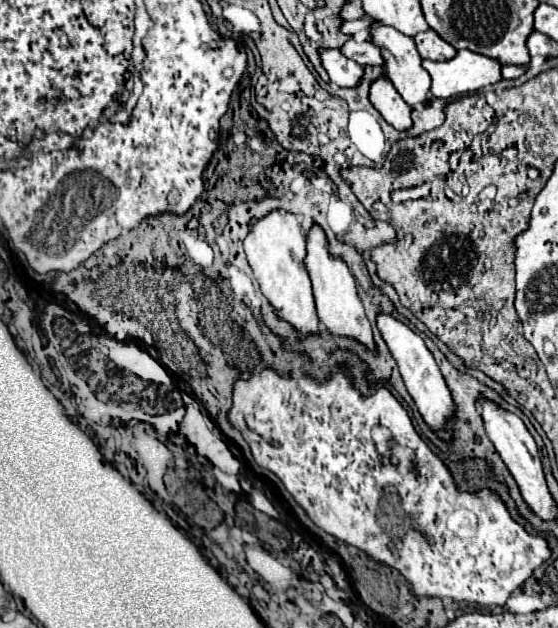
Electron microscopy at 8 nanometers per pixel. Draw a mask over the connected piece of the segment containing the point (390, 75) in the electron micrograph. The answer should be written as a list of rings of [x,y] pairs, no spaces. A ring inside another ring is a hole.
[[[373,23],[371,31],[371,41],[375,45],[379,45],[379,49],[383,49],[383,59],[387,61],[385,69],[387,69],[387,79],[395,85],[395,89],[399,91],[399,95],[405,99],[405,103],[411,107],[411,109],[417,109],[417,107],[425,107],[431,99],[431,77],[429,73],[421,67],[421,55],[415,47],[415,41],[403,33],[399,33],[397,29],[391,29],[387,25],[379,25],[379,23]]]

